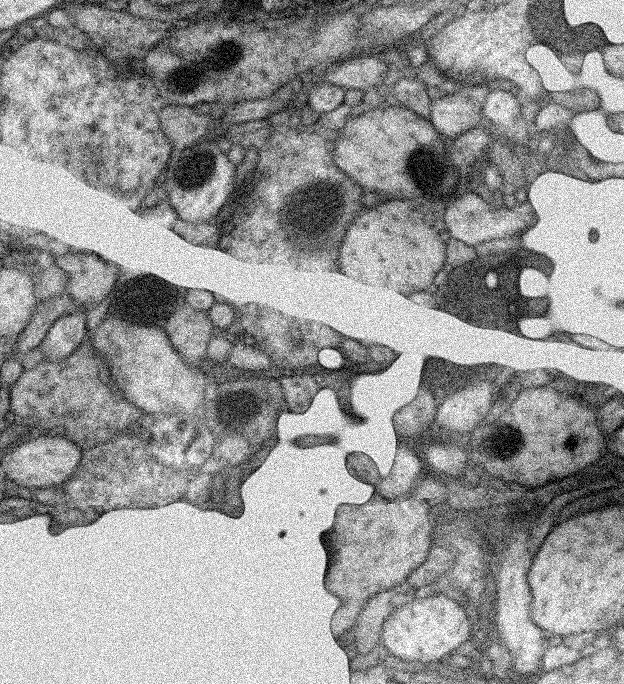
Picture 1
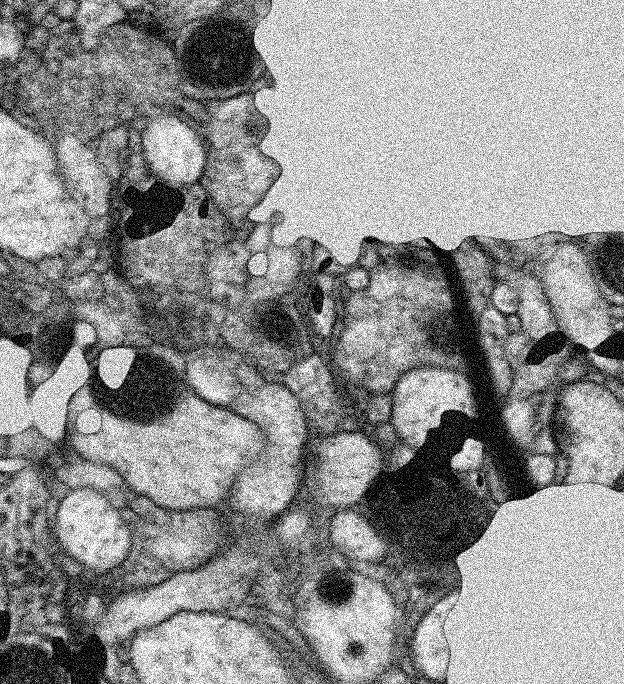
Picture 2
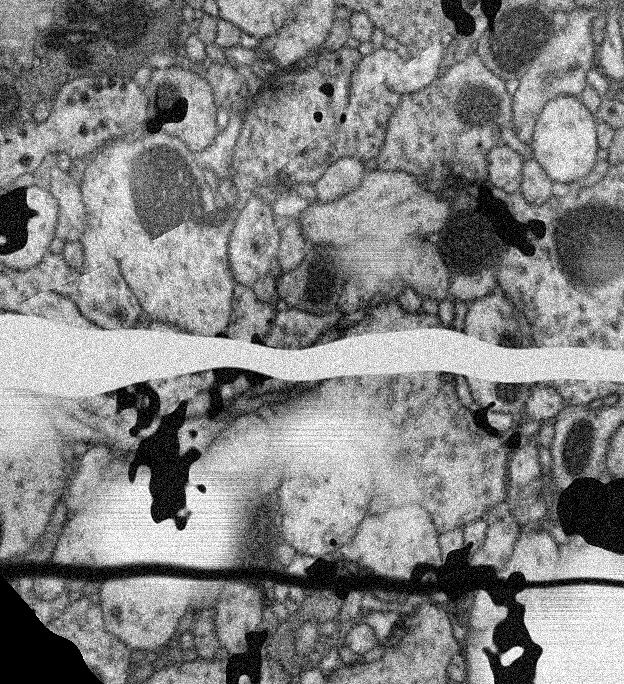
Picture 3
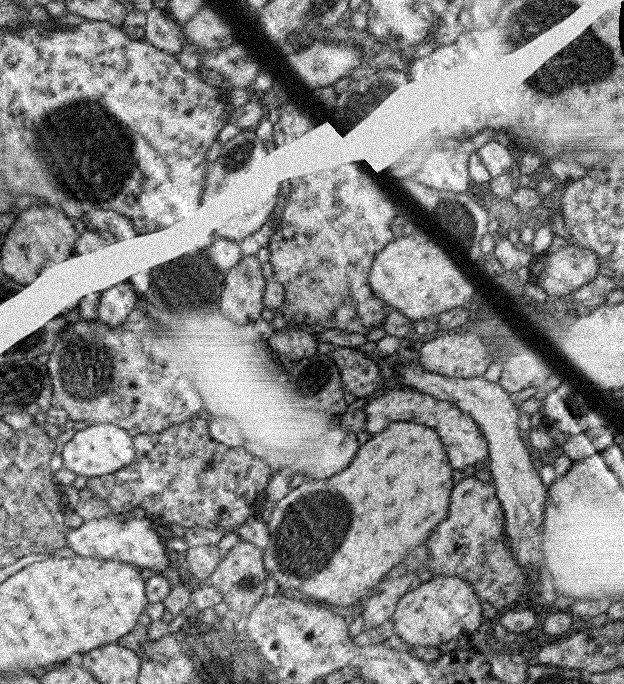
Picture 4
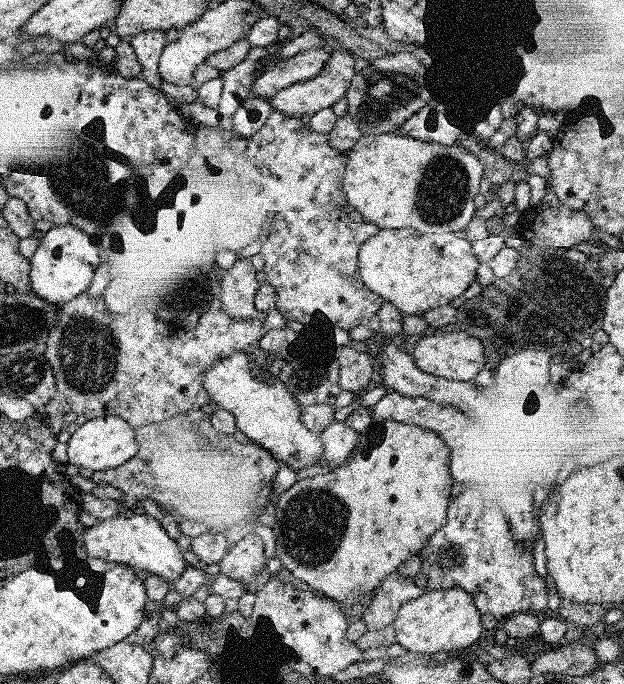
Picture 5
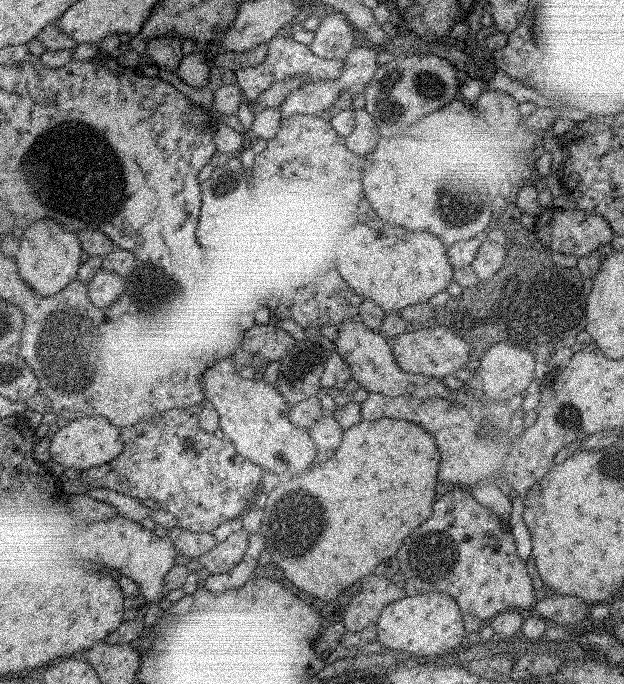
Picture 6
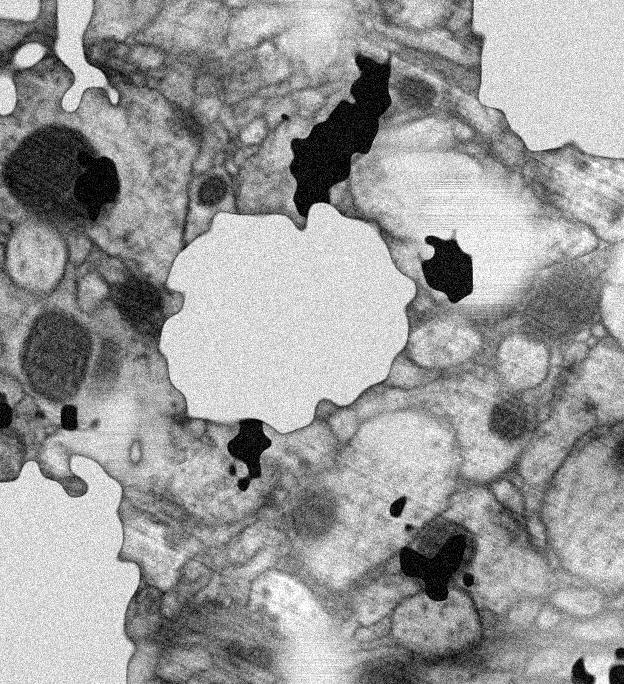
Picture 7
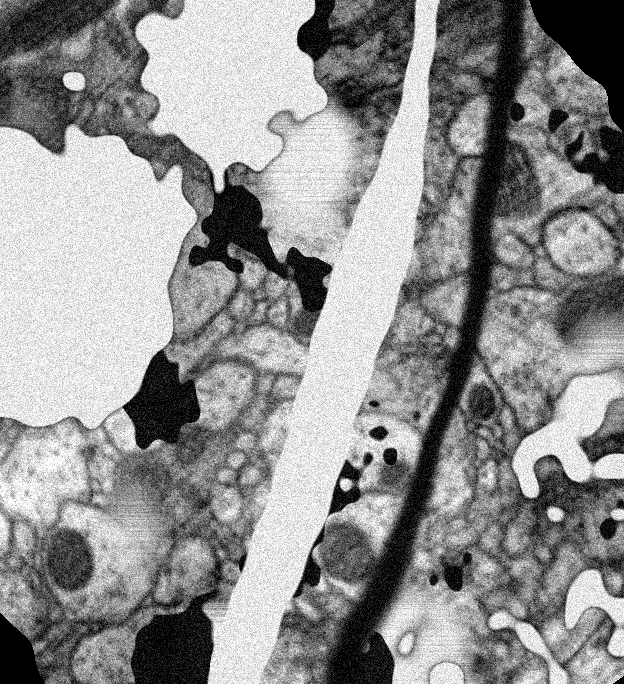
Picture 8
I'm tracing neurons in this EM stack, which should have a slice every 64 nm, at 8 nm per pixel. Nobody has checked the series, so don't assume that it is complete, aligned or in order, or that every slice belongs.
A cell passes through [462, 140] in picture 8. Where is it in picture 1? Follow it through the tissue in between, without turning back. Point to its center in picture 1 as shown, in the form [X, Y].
[44, 462]

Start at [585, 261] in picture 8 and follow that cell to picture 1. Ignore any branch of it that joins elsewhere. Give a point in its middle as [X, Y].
[1, 307]

